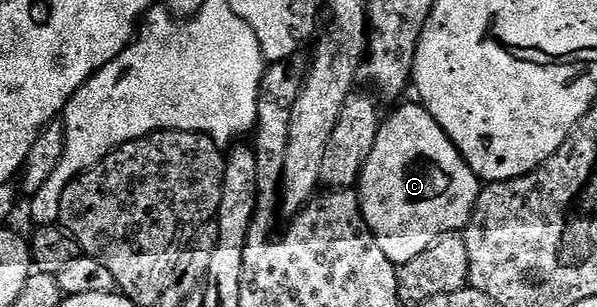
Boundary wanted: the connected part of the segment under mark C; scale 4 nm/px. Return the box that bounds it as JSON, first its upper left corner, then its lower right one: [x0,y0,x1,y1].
[360,104,480,264]

